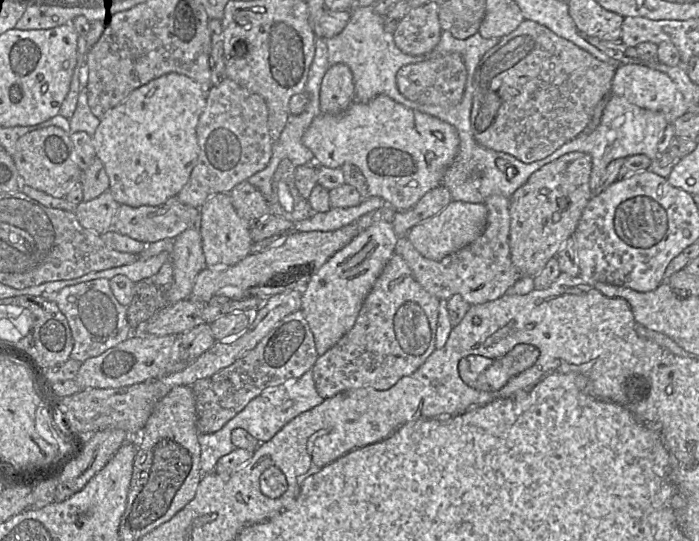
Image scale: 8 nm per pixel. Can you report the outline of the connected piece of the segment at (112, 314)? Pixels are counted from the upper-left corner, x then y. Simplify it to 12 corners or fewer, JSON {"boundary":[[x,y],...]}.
{"boundary":[[108,279],[66,286],[56,303],[84,362],[133,333]]}

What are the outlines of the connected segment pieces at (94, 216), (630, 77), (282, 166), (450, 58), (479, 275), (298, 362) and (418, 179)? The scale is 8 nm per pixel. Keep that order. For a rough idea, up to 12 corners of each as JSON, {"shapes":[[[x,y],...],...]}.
{"shapes":[[[107,190],[81,202],[74,214],[83,228],[101,236],[119,206]],[[620,64],[611,92],[668,112],[676,85],[656,69]],[[282,159],[271,180],[272,214],[298,222],[313,210]],[[461,54],[403,66],[396,79],[409,100],[455,106],[465,91]],[[491,195],[483,232],[458,250],[425,246],[413,227],[396,252],[439,300],[470,306],[506,294],[510,199]],[[301,309],[192,385],[199,433],[219,431],[318,357]],[[381,94],[321,113],[317,165],[356,164],[409,210],[457,156],[456,128]]]}

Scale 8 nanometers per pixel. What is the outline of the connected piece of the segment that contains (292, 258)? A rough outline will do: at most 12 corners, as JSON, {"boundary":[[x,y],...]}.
{"boundary":[[380,209],[334,231],[204,267],[190,298],[263,302],[302,289]]}

